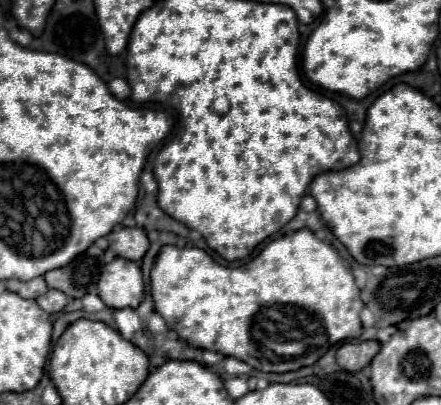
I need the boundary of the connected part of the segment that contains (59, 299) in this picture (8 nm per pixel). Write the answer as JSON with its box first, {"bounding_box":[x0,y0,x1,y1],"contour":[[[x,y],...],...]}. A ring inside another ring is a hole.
{"bounding_box":[36,290,68,314],"contour":[[[48,290],[46,294],[38,296],[36,302],[38,302],[38,306],[40,306],[42,310],[46,310],[48,314],[56,314],[56,312],[60,312],[60,310],[66,306],[68,296],[66,296],[64,292],[60,292],[60,290]]]}

